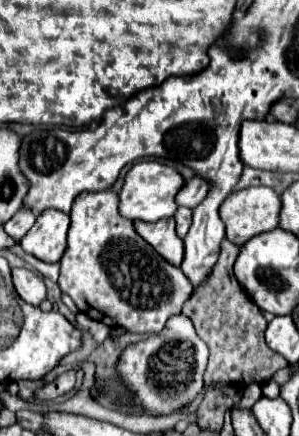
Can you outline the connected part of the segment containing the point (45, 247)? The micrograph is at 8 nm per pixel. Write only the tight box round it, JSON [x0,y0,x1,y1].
[19,210,69,262]

